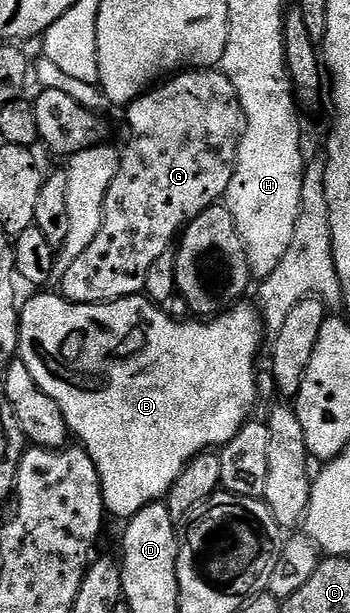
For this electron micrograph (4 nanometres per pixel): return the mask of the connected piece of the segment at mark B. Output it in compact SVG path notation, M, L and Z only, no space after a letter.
M36 292L25 306L23 303L19 307L18 357L22 360L22 364L26 364L30 376L34 376L34 384L38 384L38 388L42 388L42 392L46 392L46 396L50 396L50 400L54 400L54 404L62 408L62 416L66 416L66 424L75 441L83 446L90 460L94 460L94 468L100 477L104 509L111 517L113 514L116 518L127 520L142 512L142 508L146 508L151 502L161 501L174 484L174 480L178 480L178 476L187 468L189 460L213 448L224 447L227 442L234 440L234 436L238 436L241 428L253 417L252 409L256 406L256 353L260 350L260 341L264 336L266 337L261 312L255 305L237 304L207 320L177 320L143 293L132 294L129 298L119 298L113 302L81 306L59 293L42 293L46 292Z

